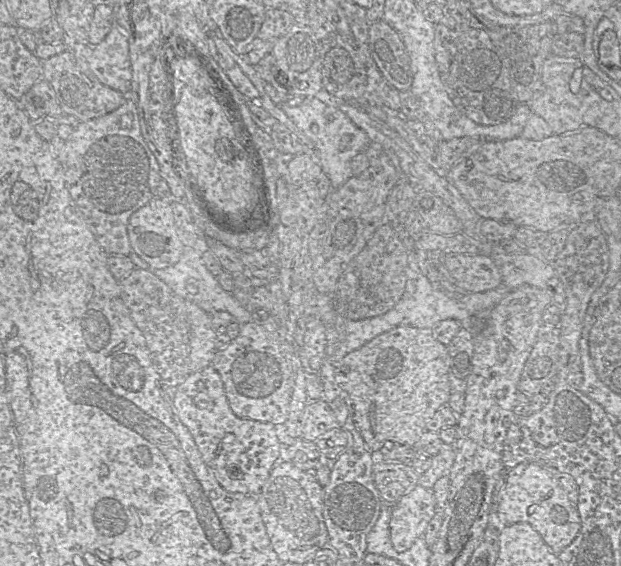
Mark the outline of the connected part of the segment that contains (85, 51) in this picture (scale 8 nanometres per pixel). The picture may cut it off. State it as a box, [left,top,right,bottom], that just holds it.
[34,26,132,95]

